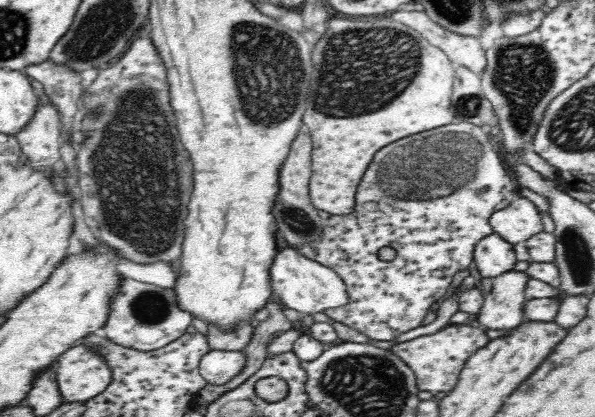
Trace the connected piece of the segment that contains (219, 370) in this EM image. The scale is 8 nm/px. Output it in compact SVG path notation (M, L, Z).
M209 350L201 357L200 373L212 387L228 389L228 383L244 373L248 354L244 350Z

